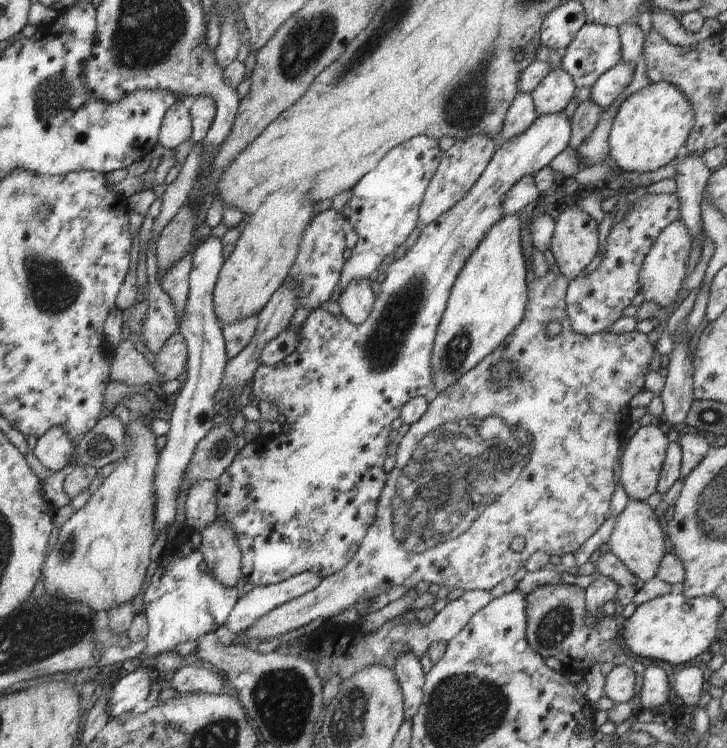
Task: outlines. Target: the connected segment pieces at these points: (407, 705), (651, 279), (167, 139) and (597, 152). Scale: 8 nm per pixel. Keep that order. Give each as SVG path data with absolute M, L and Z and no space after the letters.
M403 651L393 668L403 693L405 719L413 719L424 699L425 674L420 661L411 651Z
M680 221L669 225L654 242L653 248L641 265L639 281L639 301L646 300L658 304L662 311L678 298L683 281L687 278L688 260L691 251L691 237L686 226Z
M178 100L164 116L159 143L166 150L173 150L192 137L192 118L188 104Z
M611 108L601 115L593 134L577 149L582 160L592 166L609 156L609 133L616 112Z

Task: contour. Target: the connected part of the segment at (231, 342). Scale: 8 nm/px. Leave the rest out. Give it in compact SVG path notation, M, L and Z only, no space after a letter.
M254 314L245 320L222 325L221 332L229 360L235 358L253 340L259 326L257 316L258 314Z

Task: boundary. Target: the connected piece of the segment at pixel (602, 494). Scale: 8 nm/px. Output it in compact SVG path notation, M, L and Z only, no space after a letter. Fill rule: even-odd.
M554 271L536 278L528 284L528 303L524 319L516 326L516 329L496 348L489 356L486 356L475 368L466 372L454 385L447 390L435 394L430 398L428 411L415 424L410 426L408 433L398 439L399 448L396 452L395 468L388 474L383 492L381 493L377 512L371 527L364 536L360 549L344 568L331 576L324 577L319 586L289 601L287 604L274 608L268 615L262 616L256 623L244 633L245 640L242 643L232 645L244 645L249 647L249 641L266 640L266 638L280 637L285 633L303 628L306 625L319 622L328 622L331 617L342 614L366 598L374 599L383 592L388 592L393 586L404 586L414 590L419 582L436 584L441 588L450 588L450 591L462 589L465 591L491 591L506 578L514 577L520 568L524 567L532 554L544 551L548 555L563 557L567 554L575 554L607 520L612 495L615 492L614 464L618 458L618 450L625 440L625 433L631 425L629 401L643 390L646 374L648 374L651 359L656 352L648 339L638 332L633 331L626 335L614 335L613 333L599 333L593 336L583 336L572 331L567 311L566 292L569 281L560 273ZM550 322L558 322L562 327L556 336L548 336L547 326ZM502 360L513 361L517 370L513 380L505 387L499 388L489 374L490 366L500 363ZM518 536L526 539L526 547L522 552L516 553L510 549L510 543Z

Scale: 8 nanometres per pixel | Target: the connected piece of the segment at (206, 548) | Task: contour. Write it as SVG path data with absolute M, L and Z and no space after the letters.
M215 518L215 520L200 534L199 552L202 554L212 577L215 577L223 586L237 586L239 580L242 579L242 552L238 547L233 529L226 521Z

